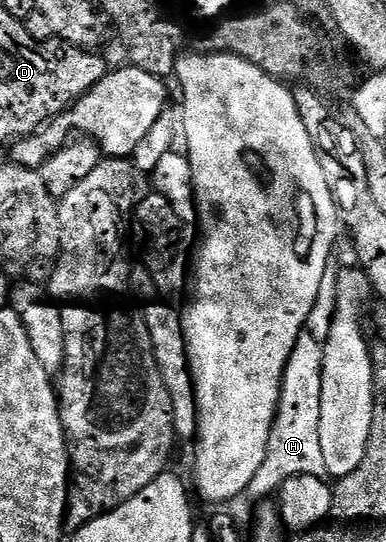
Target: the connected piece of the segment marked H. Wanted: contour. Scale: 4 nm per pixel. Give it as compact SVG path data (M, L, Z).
M305 331L300 334L298 343L294 347L294 351L290 355L290 359L286 365L286 371L284 372L284 383L283 387L280 389L280 406L277 407L276 419L273 423L272 431L269 433L268 446L265 449L265 459L262 461L262 465L258 468L257 474L254 475L254 479L250 480L250 485L247 489L247 496L250 497L264 497L260 499L268 499L268 497L277 492L280 486L284 482L289 481L291 477L301 477L302 475L310 475L311 477L328 477L328 472L326 471L326 462L324 456L322 455L322 438L318 436L318 419L322 419L322 363L324 362L324 341L321 338L316 338L311 331Z

